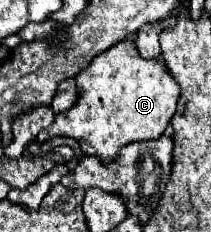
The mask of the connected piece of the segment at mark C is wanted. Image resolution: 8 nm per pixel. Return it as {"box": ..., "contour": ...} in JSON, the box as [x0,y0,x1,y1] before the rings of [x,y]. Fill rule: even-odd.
{"box":[37,39,181,163],"contour":[[[131,39],[121,41],[119,45],[113,45],[111,49],[107,49],[107,53],[101,53],[99,57],[95,57],[95,61],[91,61],[87,69],[77,73],[75,83],[77,83],[75,105],[67,111],[57,113],[51,127],[43,129],[37,135],[37,141],[45,143],[47,139],[57,137],[57,135],[73,137],[79,141],[85,155],[97,155],[103,163],[113,161],[117,157],[117,151],[131,141],[159,139],[175,113],[175,105],[179,99],[179,91],[181,91],[181,87],[175,83],[169,69],[159,59],[143,59],[137,51],[135,41]]]}

